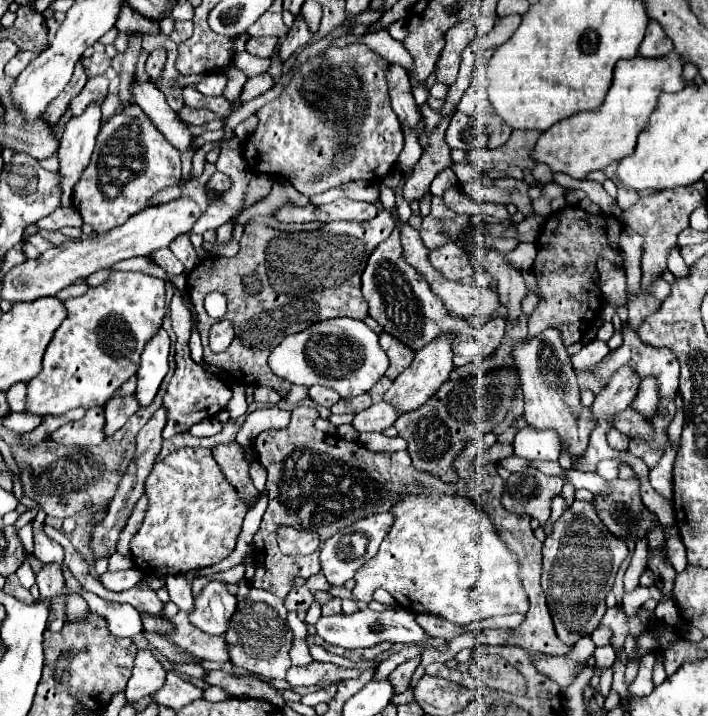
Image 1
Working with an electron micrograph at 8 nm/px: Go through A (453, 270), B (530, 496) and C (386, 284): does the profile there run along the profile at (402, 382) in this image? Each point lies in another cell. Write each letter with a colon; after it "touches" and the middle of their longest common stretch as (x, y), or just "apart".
A: apart
B: apart
C: touches (435, 339)

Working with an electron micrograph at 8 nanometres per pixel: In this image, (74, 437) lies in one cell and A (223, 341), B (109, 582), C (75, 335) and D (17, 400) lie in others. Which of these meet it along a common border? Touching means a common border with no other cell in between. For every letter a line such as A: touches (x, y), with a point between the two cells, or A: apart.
A: apart
B: apart
C: touches (94, 406)
D: apart

